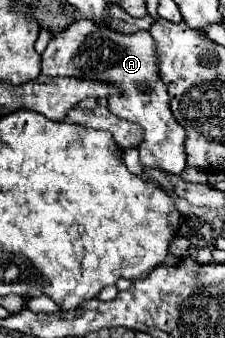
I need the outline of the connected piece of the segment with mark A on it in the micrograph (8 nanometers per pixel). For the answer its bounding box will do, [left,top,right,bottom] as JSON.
[41,20,187,174]

